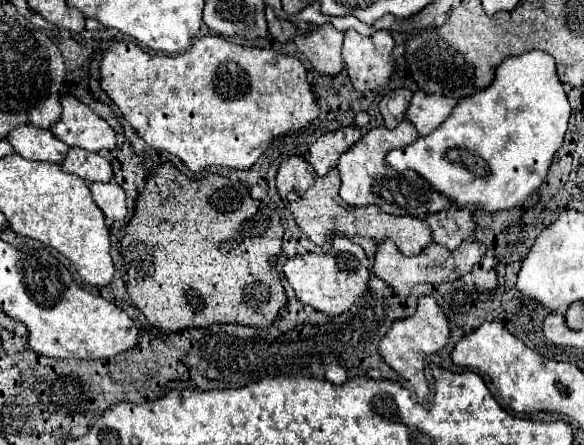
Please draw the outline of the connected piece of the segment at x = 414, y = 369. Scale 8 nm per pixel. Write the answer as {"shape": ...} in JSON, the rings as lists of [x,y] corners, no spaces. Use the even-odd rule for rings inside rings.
{"shape":[[[420,297],[416,313],[406,319],[394,321],[384,339],[378,343],[378,353],[384,363],[390,365],[400,377],[404,377],[414,387],[418,401],[424,401],[428,395],[428,383],[424,377],[424,357],[440,351],[448,343],[448,333],[450,325],[442,307],[438,307],[432,297]]]}

